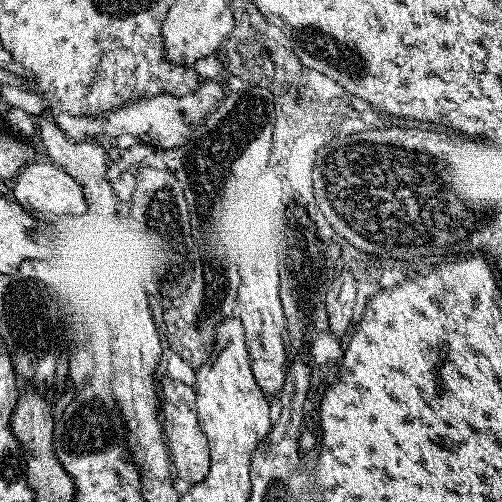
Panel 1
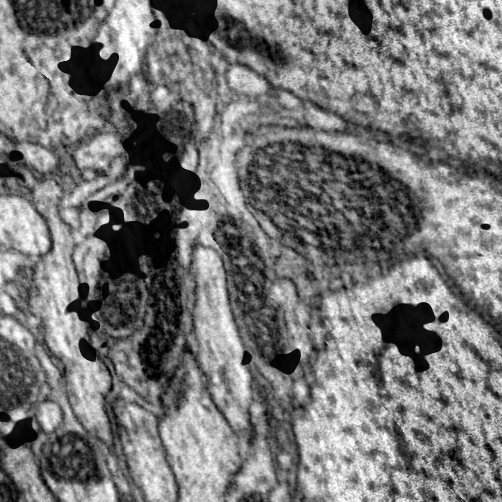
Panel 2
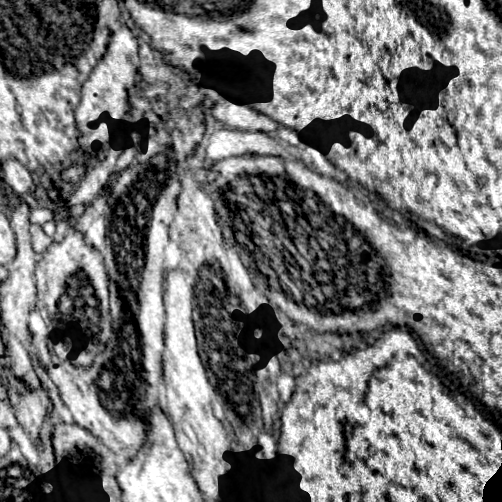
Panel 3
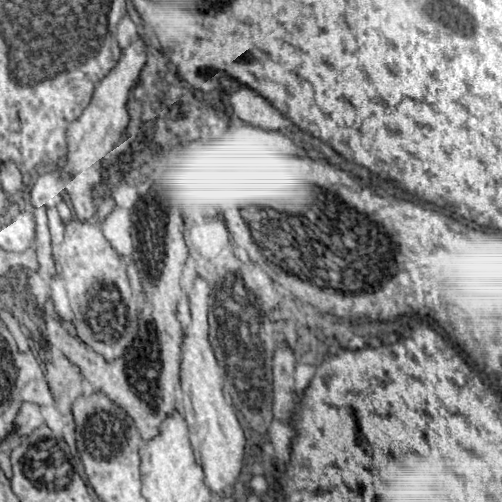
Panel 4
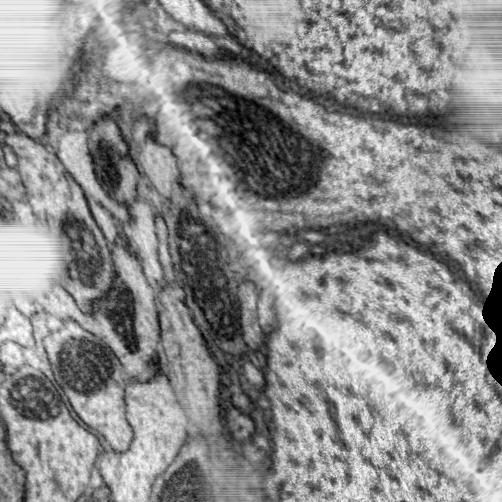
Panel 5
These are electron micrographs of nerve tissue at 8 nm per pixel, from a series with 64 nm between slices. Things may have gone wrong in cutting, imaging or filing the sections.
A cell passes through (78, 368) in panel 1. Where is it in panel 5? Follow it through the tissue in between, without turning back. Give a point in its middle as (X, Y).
(12, 357)

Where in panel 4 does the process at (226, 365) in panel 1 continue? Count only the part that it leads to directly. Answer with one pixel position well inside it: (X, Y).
(173, 483)

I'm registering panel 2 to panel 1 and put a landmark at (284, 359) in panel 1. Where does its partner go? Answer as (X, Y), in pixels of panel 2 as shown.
(244, 375)

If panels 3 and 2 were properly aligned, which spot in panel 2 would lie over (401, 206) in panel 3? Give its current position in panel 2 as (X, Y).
(416, 137)

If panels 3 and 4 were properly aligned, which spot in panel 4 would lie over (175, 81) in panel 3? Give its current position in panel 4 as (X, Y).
(181, 87)

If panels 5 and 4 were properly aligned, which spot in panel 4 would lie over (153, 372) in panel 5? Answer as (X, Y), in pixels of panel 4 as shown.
(176, 446)

